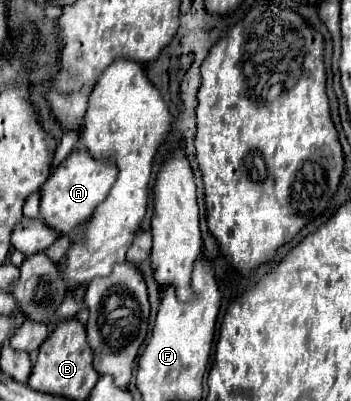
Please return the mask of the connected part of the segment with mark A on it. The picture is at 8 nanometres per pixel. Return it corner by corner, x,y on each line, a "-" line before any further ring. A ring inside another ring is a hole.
74,150
62,164
58,164
40,188
40,218
60,234
68,234
74,226
86,222
92,210
108,196
110,186
116,182
116,164
112,158
94,158
88,152

